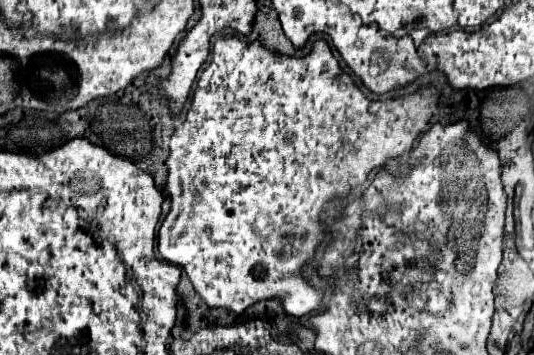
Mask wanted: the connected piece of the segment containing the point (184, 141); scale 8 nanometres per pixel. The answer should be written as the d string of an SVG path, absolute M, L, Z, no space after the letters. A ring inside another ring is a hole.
M234 36L218 38L214 44L210 66L200 74L200 78L196 82L192 106L186 114L186 120L182 124L178 124L176 132L170 138L170 158L166 162L170 172L168 172L166 190L170 192L172 210L164 218L160 232L158 232L160 256L166 262L172 262L172 264L184 268L184 272L188 274L188 278L194 284L194 290L202 296L202 300L210 308L228 308L228 310L240 314L256 302L272 298L284 306L284 312L288 316L294 316L294 318L308 316L320 304L322 294L316 288L312 288L310 284L306 284L306 280L300 278L300 268L304 262L308 262L314 256L314 250L322 238L322 228L318 222L322 204L326 204L334 198L346 196L350 186L362 184L368 178L370 170L384 166L388 158L398 158L402 154L408 154L412 150L412 146L416 144L418 136L428 126L436 104L438 104L438 92L434 88L426 88L416 94L400 96L394 100L368 100L358 90L354 80L340 68L338 60L332 56L330 46L324 40L316 42L312 52L306 58L286 58L286 56L268 52L260 42L246 44ZM354 158L362 158L362 162L358 162L356 170L354 170Z

